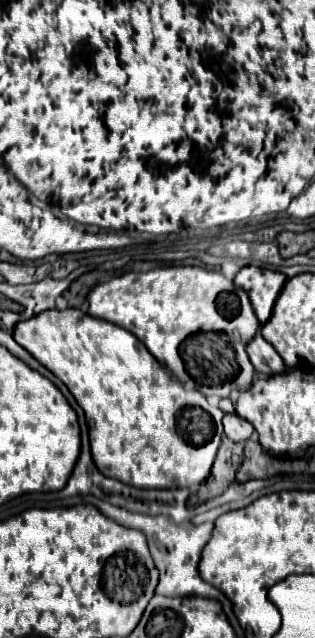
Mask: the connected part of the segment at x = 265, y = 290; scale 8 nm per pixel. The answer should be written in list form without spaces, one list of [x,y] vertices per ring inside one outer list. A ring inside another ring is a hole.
[[[243,267],[239,269],[239,273],[235,275],[235,285],[239,285],[241,289],[245,289],[245,293],[251,299],[251,305],[257,313],[257,319],[261,323],[265,323],[271,315],[271,307],[285,283],[285,275],[279,271],[269,271],[269,269],[261,269],[261,267]]]

